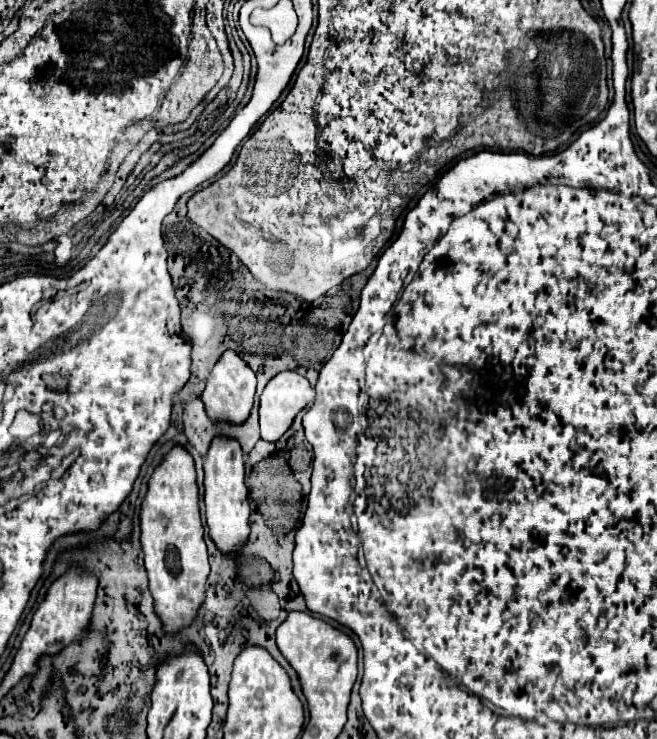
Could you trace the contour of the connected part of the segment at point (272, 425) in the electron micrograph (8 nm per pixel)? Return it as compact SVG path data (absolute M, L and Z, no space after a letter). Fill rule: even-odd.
M280 372L260 396L260 432L268 442L278 440L296 414L314 402L314 388L298 372Z

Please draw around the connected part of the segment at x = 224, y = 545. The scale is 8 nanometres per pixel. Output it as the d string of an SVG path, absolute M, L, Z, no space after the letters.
M224 434L216 436L204 458L204 472L206 472L204 504L206 504L206 524L210 526L210 538L224 554L236 552L250 534L250 526L248 526L250 504L248 504L248 488L244 482L246 476L244 452L238 440L232 440L230 436Z

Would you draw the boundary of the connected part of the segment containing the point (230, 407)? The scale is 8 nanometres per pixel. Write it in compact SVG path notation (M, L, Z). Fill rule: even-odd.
M228 350L218 358L218 364L212 368L206 388L202 392L202 400L206 404L206 412L212 420L230 420L230 422L244 422L252 410L256 392L256 374L252 368L238 356L238 352Z

